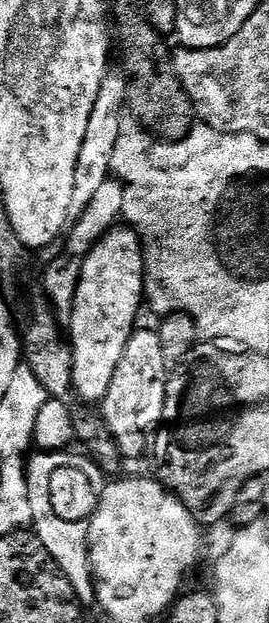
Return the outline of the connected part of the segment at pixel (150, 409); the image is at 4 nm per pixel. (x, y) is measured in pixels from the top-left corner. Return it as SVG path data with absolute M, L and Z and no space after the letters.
M136 328L125 347L125 355L121 355L121 363L117 363L117 371L113 371L109 391L101 402L101 420L124 458L139 457L146 449L148 452L149 438L160 428L167 412L168 376L169 366L161 352L158 332L154 328Z

